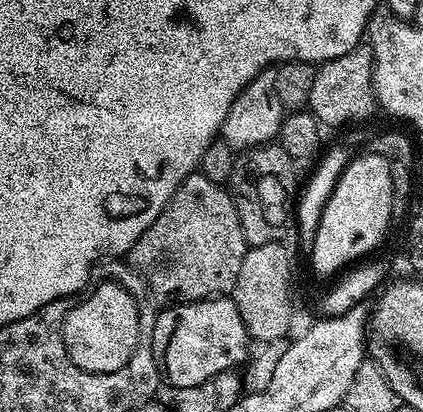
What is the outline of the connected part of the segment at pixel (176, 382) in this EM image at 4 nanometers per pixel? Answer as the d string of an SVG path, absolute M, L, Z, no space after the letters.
M217 296L209 300L194 300L192 304L172 304L164 309L151 328L149 339L162 379L166 383L168 380L172 389L197 386L217 374L248 363L247 327L234 299Z

